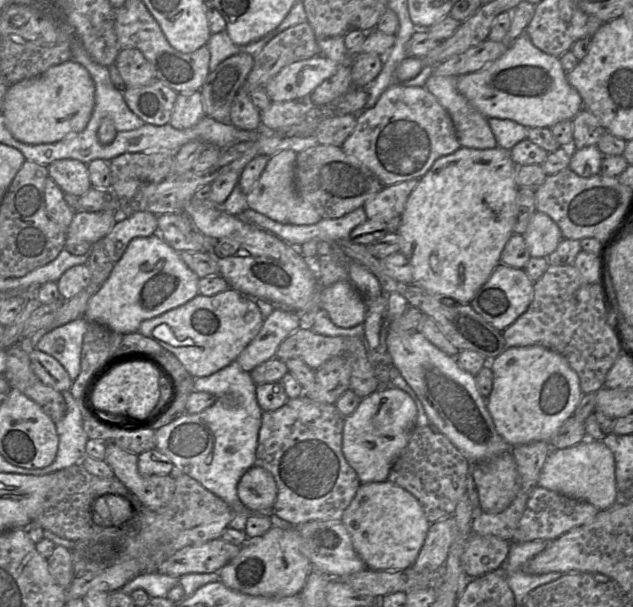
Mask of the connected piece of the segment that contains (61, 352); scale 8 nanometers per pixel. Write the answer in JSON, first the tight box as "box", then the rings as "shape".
{"box":[36,317,88,381],"shape":[[[84,317],[53,328],[37,343],[36,348],[58,360],[74,381],[81,367],[81,351],[88,321]]]}

